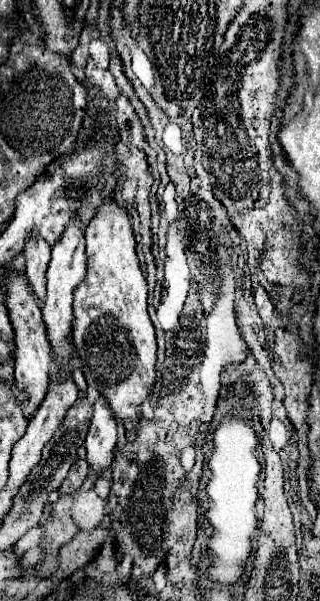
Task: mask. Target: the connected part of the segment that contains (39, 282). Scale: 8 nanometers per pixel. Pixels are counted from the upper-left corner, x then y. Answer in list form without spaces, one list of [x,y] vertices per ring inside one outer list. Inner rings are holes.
[[[34,234],[36,238],[28,240],[26,248],[24,248],[24,256],[26,256],[26,276],[32,284],[34,294],[38,296],[38,304],[42,306],[46,300],[46,268],[50,262],[50,244],[46,240],[42,240],[38,234]]]

